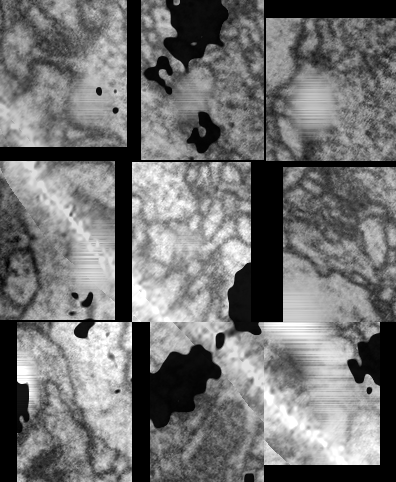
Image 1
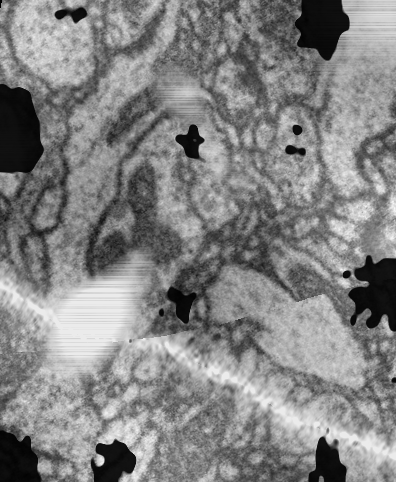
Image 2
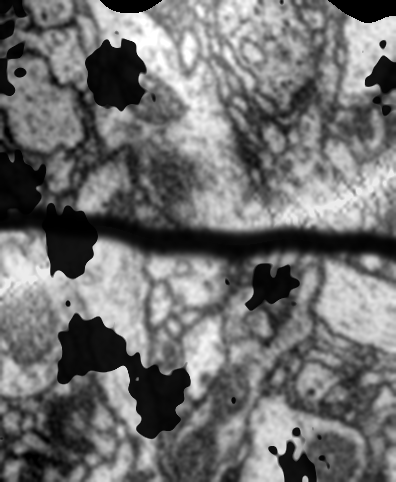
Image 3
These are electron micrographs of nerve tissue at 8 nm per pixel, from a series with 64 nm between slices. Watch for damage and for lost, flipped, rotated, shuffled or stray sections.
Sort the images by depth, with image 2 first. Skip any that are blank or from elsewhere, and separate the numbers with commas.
2, 1, 3

